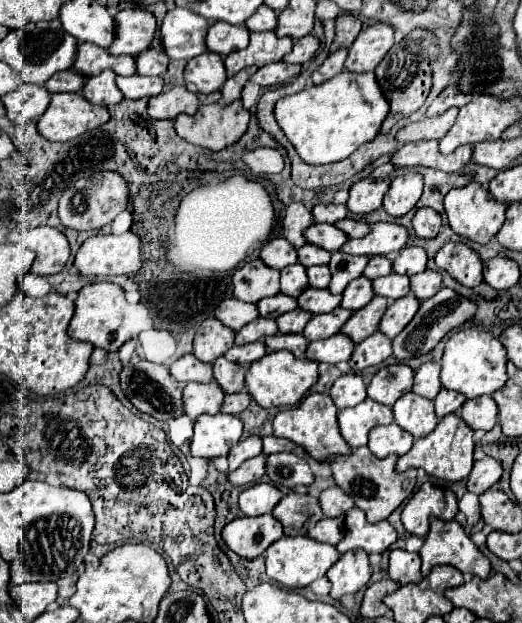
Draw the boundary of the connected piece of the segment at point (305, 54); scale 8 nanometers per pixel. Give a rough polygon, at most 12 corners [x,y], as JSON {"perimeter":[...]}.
{"perimeter":[[306,35],[294,43],[286,63],[310,61],[320,47],[318,37]]}

